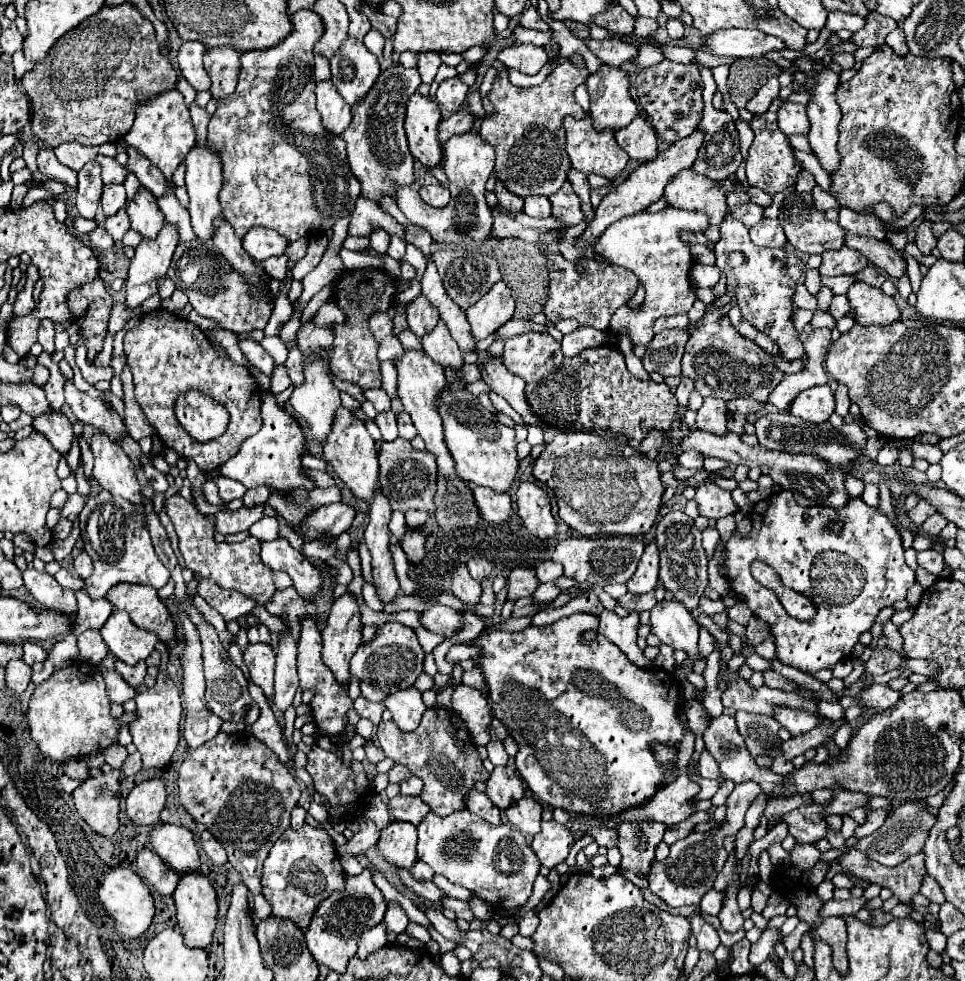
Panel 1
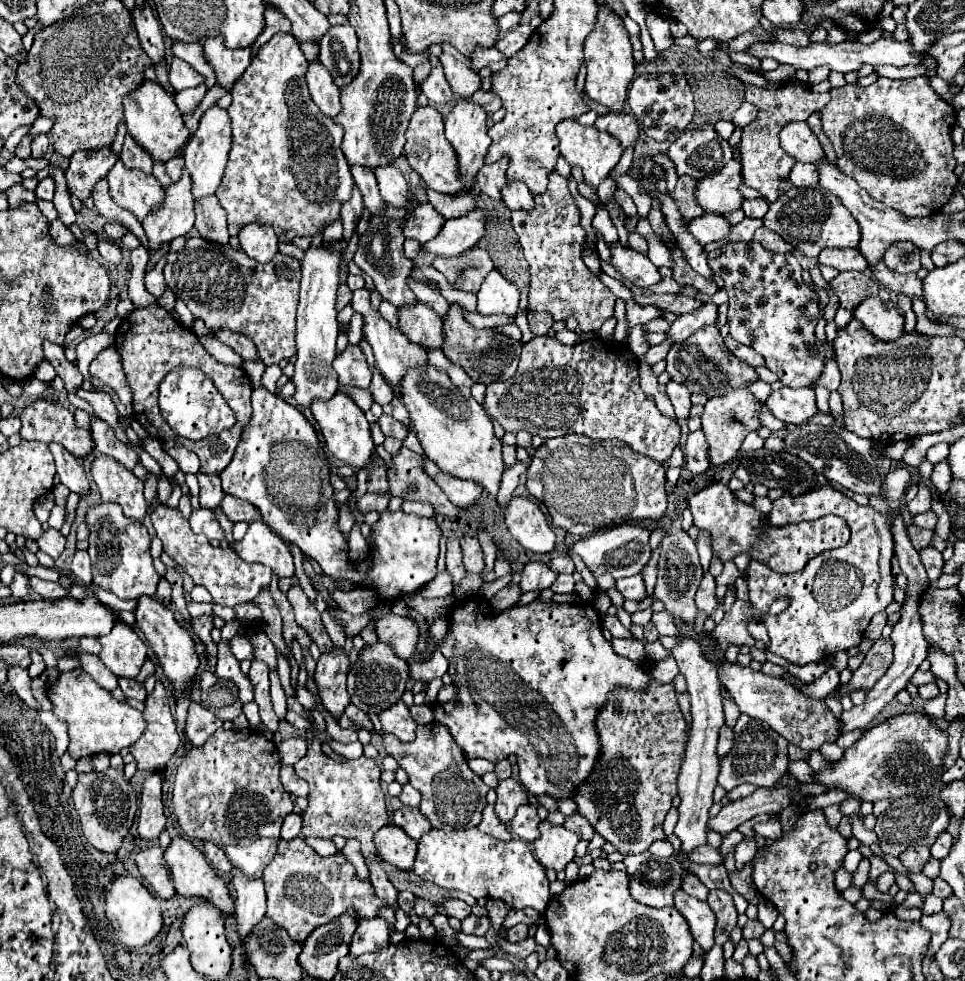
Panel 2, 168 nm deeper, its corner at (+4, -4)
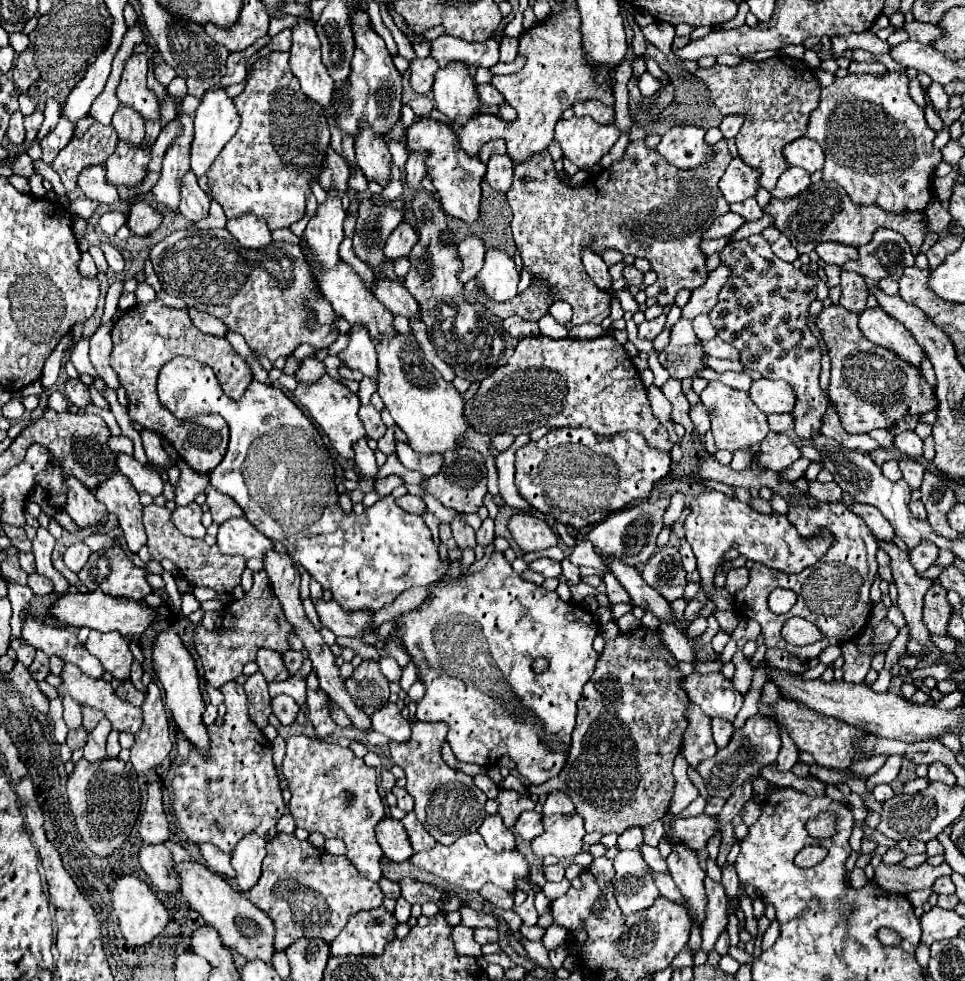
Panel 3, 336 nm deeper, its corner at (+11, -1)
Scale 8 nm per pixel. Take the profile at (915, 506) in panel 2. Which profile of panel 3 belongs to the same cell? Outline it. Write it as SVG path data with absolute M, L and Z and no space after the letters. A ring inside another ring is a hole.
M901 458L899 460L899 468L901 468L903 478L907 480L909 488L917 490L921 486L921 480L923 480L923 466L917 460L905 460L905 458Z

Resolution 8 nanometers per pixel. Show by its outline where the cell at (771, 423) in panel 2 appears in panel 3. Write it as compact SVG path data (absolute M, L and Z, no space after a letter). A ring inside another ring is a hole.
M790 413L771 414L769 426L773 432L787 432L793 428L793 418L791 418Z

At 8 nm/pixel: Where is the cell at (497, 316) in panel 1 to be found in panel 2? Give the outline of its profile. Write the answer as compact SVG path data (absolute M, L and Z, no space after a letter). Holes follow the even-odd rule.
M494 269L478 291L476 311L482 315L516 315L518 301L518 289Z

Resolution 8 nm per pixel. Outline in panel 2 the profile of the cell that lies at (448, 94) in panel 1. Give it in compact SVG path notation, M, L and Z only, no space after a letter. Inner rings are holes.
M442 67L432 69L430 77L422 85L422 91L428 95L430 103L448 103L454 97L454 91L452 91L450 83L446 81Z

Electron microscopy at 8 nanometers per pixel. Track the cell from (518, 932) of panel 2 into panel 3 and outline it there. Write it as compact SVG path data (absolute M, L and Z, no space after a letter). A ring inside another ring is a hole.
M487 883L479 891L480 896L504 910L512 910L514 906L513 894L492 884Z

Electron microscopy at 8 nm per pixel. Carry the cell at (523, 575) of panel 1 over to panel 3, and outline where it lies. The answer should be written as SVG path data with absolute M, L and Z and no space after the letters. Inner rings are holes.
M539 558L529 564L531 570L541 572L545 578L559 578L561 576L561 562L551 560L551 558Z

